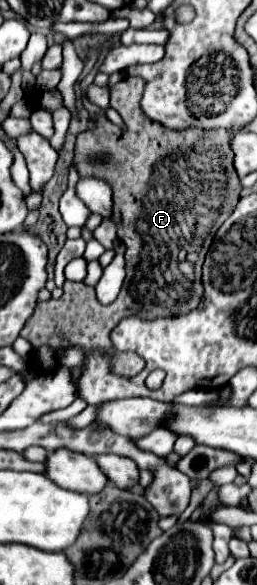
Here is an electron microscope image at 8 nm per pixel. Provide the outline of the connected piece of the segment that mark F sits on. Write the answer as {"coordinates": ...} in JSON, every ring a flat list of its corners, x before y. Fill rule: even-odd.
{"coordinates":[[127,77,113,85,111,89,111,103,113,109,123,117,127,131,121,131,117,125,113,125,109,119,99,117,95,127,87,133,77,135,73,165,79,173,79,179,85,177,85,173,93,173,95,169,101,169,101,179,105,179,113,189,113,221,117,225,117,239,125,243,125,283,111,305,101,305,95,299,93,287,87,287,83,281,71,283,67,281,63,285,63,295,59,299,51,301,39,301,35,307,35,313,29,317,27,325,23,327,21,337,33,343,33,347,51,345,53,351,59,351,69,345,81,345,85,351,97,347,102,352,112,354,111,370,118,375,133,377,145,367,145,361,134,352,114,353,113,345,109,341,109,331,113,325,117,325,121,319,129,315,137,315,141,319,159,319,159,317,179,317,189,313,191,309,197,309,203,299,203,283,201,283,201,265,203,259,213,243,213,237,217,229,223,225,223,221,233,213,241,185,239,177,233,169,233,151,229,147,229,141,233,137,231,131,171,131,165,129,159,123,151,123,141,113,140,102,145,89,146,81,141,77],[103,153,107,155,107,165,93,165,89,163,91,155]]}

